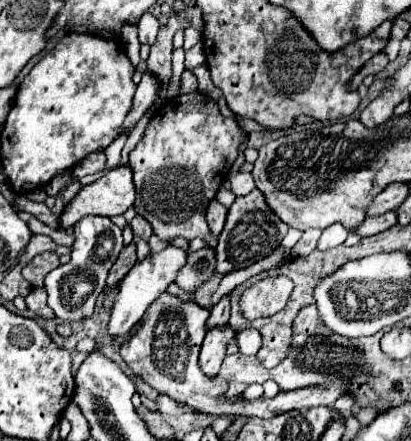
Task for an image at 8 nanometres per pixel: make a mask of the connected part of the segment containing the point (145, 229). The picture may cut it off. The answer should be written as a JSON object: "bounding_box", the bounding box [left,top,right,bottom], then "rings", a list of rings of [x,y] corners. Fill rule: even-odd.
{"bounding_box":[130,215,152,239],"rings":[[[136,215],[136,217],[130,221],[130,227],[132,227],[132,231],[134,231],[136,235],[140,235],[140,237],[144,237],[144,239],[148,239],[148,237],[152,235],[150,223],[148,223],[144,217],[140,217],[140,215]]]}

